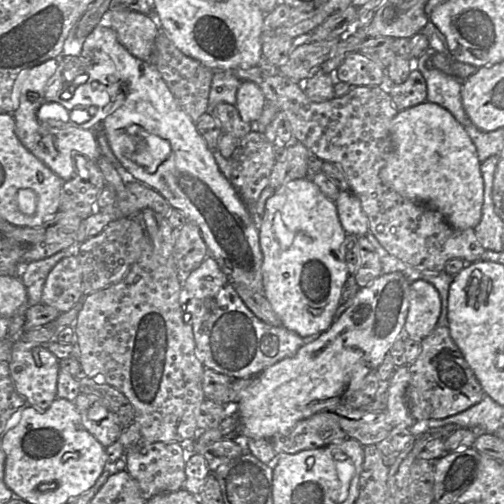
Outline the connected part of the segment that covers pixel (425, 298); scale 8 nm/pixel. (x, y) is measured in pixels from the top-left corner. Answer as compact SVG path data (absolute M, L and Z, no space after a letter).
M423 279L411 282L404 336L422 341L437 326L440 313L441 298L437 289Z

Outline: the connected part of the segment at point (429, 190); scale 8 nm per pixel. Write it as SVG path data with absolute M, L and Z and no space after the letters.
M425 101L397 113L391 124L393 148L379 177L388 188L438 211L450 226L464 230L480 222L484 198L481 162L472 139L450 111Z

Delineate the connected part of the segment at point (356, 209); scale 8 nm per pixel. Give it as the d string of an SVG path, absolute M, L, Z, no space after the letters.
M340 191L335 204L345 232L358 237L366 236L369 231L369 220L358 197L351 191Z

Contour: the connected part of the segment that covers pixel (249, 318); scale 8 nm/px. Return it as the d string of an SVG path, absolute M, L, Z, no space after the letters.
M208 255L197 269L183 276L180 300L186 316L189 315L188 323L193 329L196 357L204 368L209 368L232 379L255 377L277 362L293 357L303 345L318 337L303 338L283 326L271 326L257 318L245 305L229 277L211 255Z

